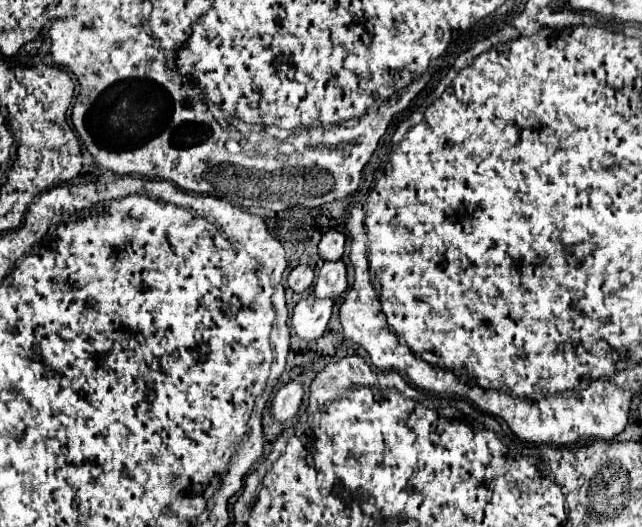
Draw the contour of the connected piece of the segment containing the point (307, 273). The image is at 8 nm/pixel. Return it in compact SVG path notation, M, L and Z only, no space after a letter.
M296 266L288 276L288 286L294 292L304 292L312 286L312 280L314 280L314 270L310 266Z

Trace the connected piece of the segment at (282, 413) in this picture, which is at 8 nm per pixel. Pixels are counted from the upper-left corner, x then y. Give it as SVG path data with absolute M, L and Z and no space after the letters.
M288 382L284 384L274 400L272 400L272 406L270 406L270 416L278 422L286 422L290 418L296 416L300 404L302 404L302 396L304 396L304 390L302 390L302 384L298 382Z

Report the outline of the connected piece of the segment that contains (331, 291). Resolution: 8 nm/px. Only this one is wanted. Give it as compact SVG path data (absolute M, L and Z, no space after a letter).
M342 260L338 262L324 262L324 266L318 272L318 280L314 284L316 298L338 298L348 288L346 280L346 264Z

